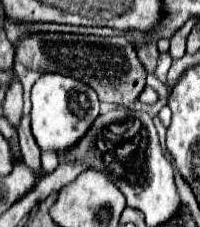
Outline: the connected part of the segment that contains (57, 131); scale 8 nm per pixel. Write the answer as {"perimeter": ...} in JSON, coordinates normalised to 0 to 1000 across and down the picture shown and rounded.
{"perimeter":[[[215,322],[165,392],[155,392],[155,568],[205,665],[305,665],[375,639],[385,604],[445,568],[465,524],[495,507],[495,436],[485,410],[415,357],[295,330],[295,322]]]}

